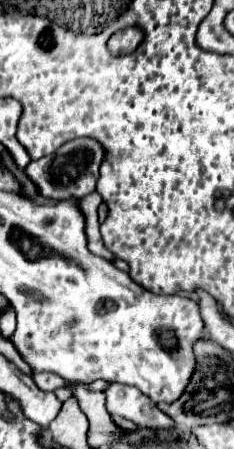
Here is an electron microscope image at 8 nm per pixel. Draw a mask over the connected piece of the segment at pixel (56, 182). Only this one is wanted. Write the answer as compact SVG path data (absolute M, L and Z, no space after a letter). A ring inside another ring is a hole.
M92 137L72 139L72 141L64 143L56 153L46 155L40 161L32 161L26 167L26 173L38 185L40 193L46 197L52 197L56 201L70 199L70 197L80 199L80 197L84 197L96 189L102 159L104 159L104 149L96 139L92 139Z

